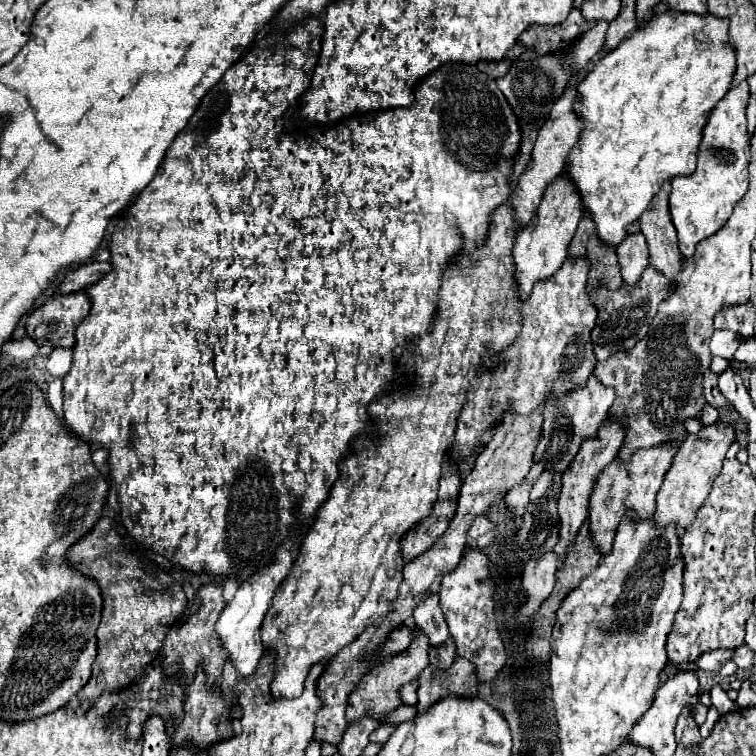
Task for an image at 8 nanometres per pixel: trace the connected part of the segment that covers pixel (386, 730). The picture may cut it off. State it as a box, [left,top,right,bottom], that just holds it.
[371,725,397,743]

